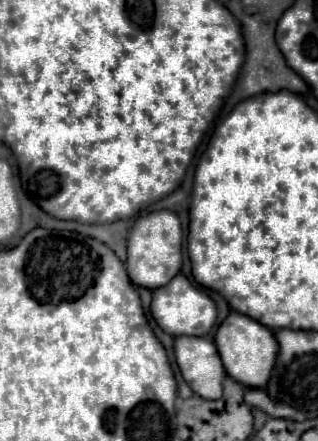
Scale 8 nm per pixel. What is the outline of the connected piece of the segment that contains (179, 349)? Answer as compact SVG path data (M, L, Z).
M177 337L175 359L187 385L203 399L219 399L225 369L215 343L209 337Z

